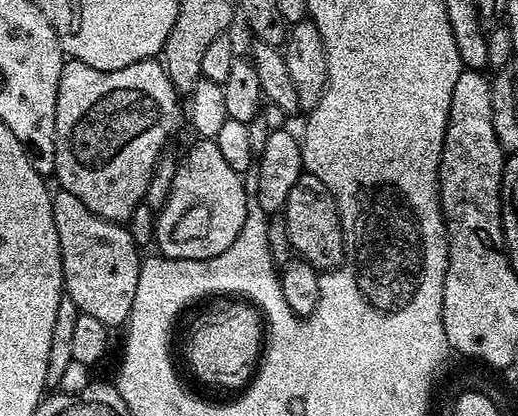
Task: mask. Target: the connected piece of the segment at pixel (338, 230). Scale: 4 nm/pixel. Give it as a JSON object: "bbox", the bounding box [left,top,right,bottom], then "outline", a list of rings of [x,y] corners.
{"bbox":[281,171,345,270],"outline":[[[304,171],[289,191],[288,200],[281,211],[283,228],[287,231],[287,240],[298,259],[304,260],[316,270],[330,270],[343,263],[345,249],[343,247],[343,222],[339,218],[337,202],[321,182],[313,174]]]}

